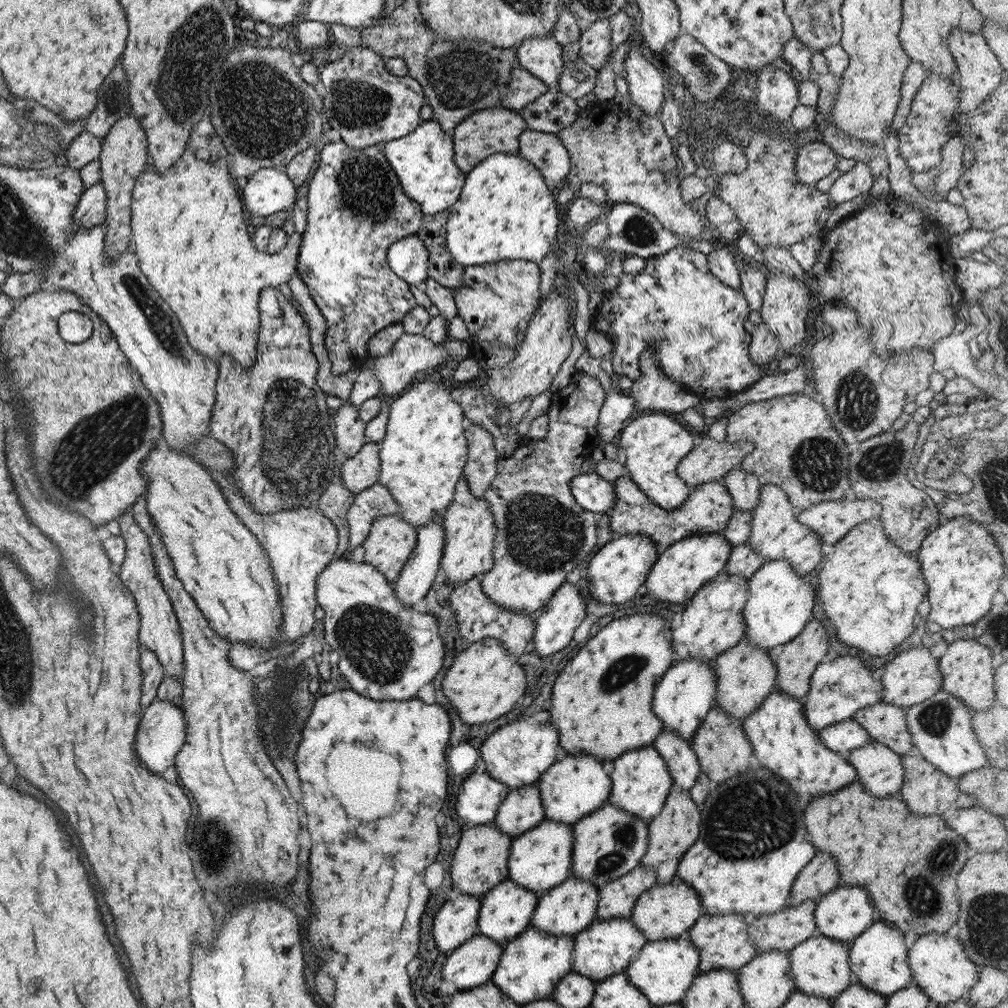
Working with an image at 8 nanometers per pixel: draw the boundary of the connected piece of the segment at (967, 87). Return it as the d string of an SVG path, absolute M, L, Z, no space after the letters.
M951 30L951 34L946 40L949 52L952 54L956 64L955 79L959 88L959 101L957 108L959 113L969 113L977 109L999 85L999 81L1004 77L997 57L987 46L982 35L978 33L961 32L961 30Z

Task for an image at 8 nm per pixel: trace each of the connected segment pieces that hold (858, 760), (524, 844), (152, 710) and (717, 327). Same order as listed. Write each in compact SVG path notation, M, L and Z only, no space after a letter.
M872 742L854 748L845 756L855 769L857 782L877 798L899 792L904 775L900 757L884 744Z
M543 819L537 826L526 830L523 834L517 835L511 841L509 856L507 859L507 880L534 892L538 898L541 893L563 882L571 872L572 853L572 825L569 823L553 822Z
M157 696L140 715L140 721L135 734L135 750L143 766L151 772L162 774L167 766L173 764L175 753L181 748L186 735L186 718L183 708L175 706L173 701L159 700Z
M676 247L659 256L644 259L644 267L637 274L630 275L623 273L621 277L615 278L615 280L619 285L617 285L615 291L611 291L611 293L603 292L603 305L601 305L595 313L590 314L590 324L595 332L605 333L611 340L613 346L612 351L607 358L605 358L604 365L606 368L612 368L612 370L617 372L617 374L619 374L618 378L627 377L633 382L640 375L638 358L647 347L651 347L654 350L656 361L664 370L664 375L667 375L672 381L682 384L683 388L691 391L699 400L701 400L701 398L708 399L712 396L727 399L729 396L733 396L745 390L764 374L764 370L759 365L756 365L748 355L750 335L743 329L743 322L747 319L750 308L743 293L739 289L732 289L724 285L719 279L716 279L709 272L706 256L703 255L703 253L695 252L688 248Z

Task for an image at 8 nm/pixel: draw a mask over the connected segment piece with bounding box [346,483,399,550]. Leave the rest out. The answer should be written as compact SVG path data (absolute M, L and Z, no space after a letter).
M381 483L368 487L354 496L353 503L347 509L346 521L350 534L347 550L353 550L355 546L362 544L375 517L395 515L399 511L395 500Z

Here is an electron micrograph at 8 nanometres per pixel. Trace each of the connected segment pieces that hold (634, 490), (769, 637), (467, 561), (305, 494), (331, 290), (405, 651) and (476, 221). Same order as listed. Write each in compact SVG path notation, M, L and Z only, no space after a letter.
M625 473L613 482L613 488L615 501L608 517L615 536L648 536L660 552L685 537L720 532L733 512L728 490L719 481L706 482L691 489L688 498L675 510L663 510L652 504Z
M777 559L763 562L747 580L748 595L742 610L744 637L756 647L766 651L782 645L797 636L811 619L816 590L797 576L788 560Z
M460 477L453 490L453 497L451 503L441 512L441 522L444 528L444 545L442 548L442 553L439 560L439 568L443 570L445 576L445 584L459 585L461 582L465 582L474 576L483 576L485 573L491 570L493 565L493 539L495 536L495 523L492 517L492 512L487 506L487 502L483 499L475 498L471 496L467 481Z
M272 285L264 286L258 294L258 317L259 330L256 342L256 355L254 363L244 370L239 368L235 361L229 355L218 355L218 375L215 383L215 400L211 411L211 418L207 426L208 436L221 443L233 460L233 469L229 469L227 473L232 476L236 484L239 494L243 496L243 500L254 508L259 515L270 515L274 512L285 511L287 509L297 507L310 507L311 502L318 503L319 496L323 494L326 486L331 480L333 468L335 468L335 459L340 459L339 451L334 442L334 436L329 430L329 414L327 414L327 407L325 406L325 395L316 385L316 372L318 367L317 359L310 349L310 338L308 335L308 328L303 316L299 314L295 304L283 297L280 292L280 287L273 287Z
M335 141L325 143L323 150L319 152L319 163L315 173L311 176L311 180L307 181L301 191L307 205L307 216L305 218L305 229L300 235L300 247L298 248L298 255L296 256L296 274L305 283L308 288L312 301L319 309L321 316L325 319L326 329L324 332L324 345L326 348L328 359L331 361L331 374L338 375L347 372L348 370L360 369L361 364L368 357L367 340L375 334L378 330L385 328L389 324L400 322L403 315L413 308L418 300L414 297L410 286L401 280L390 268L386 261L387 247L402 239L404 236L415 234L416 230L420 228L420 222L423 218L420 211L420 204L411 200L408 196L403 194L398 178L392 171L386 158L383 156L381 146L379 144L371 145L361 149L354 149L350 146L345 146L343 141Z
M342 557L331 560L331 563L323 569L323 572L316 580L315 598L316 604L319 604L321 610L324 612L323 617L323 634L324 641L339 654L339 660L337 663L339 674L347 680L350 684L350 689L357 694L363 695L371 700L407 700L415 698L415 692L427 684L437 674L437 671L441 668L441 662L443 662L443 642L437 634L437 622L432 614L424 611L423 613L414 611L412 607L403 606L400 600L395 596L392 582L389 582L383 575L376 572L369 564L359 563L354 564L349 559L343 559Z
M495 153L486 156L467 174L457 200L448 208L445 224L446 247L456 263L464 267L491 264L503 260L538 263L550 251L561 217L557 216L555 192L549 190L543 176L519 154Z

